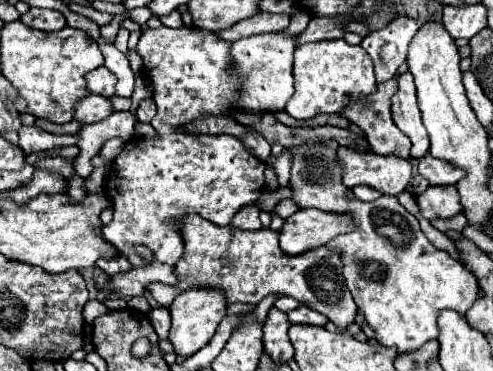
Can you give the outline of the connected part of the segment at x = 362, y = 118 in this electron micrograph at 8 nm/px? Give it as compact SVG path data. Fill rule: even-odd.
M398 75L392 77L390 81L384 81L382 85L378 85L378 91L372 93L370 97L366 97L364 101L348 105L342 111L342 115L364 129L364 133L368 137L368 143L370 143L374 153L378 153L378 155L390 155L392 153L392 155L410 159L410 139L394 125L394 121L390 117L390 97L396 93L396 89L398 89Z

